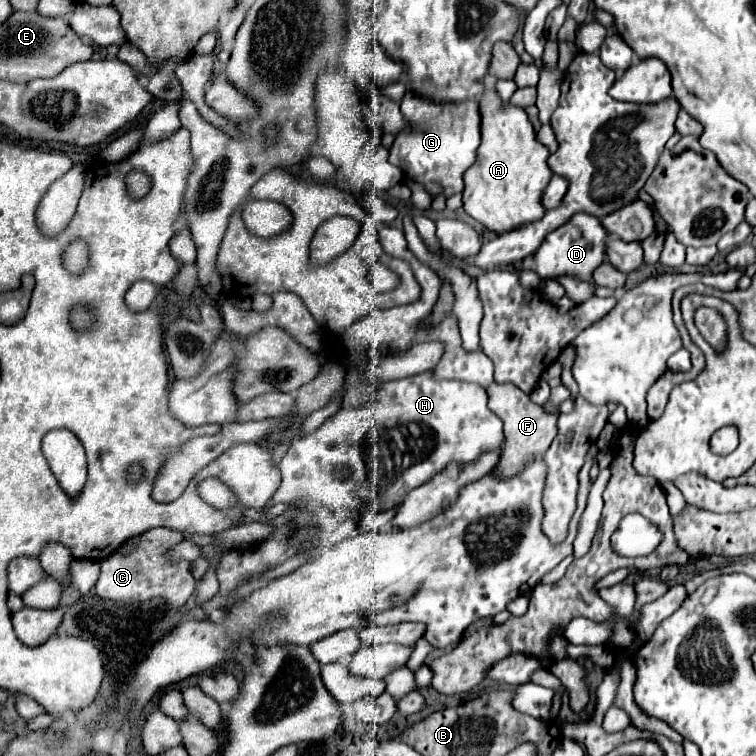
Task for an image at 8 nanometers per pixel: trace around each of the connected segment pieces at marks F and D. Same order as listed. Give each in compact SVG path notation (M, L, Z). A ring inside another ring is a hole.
M492 383L492 387L488 387L486 391L490 397L488 407L492 407L492 411L504 421L504 435L506 435L504 449L500 451L500 459L494 465L494 473L500 479L508 479L520 473L530 461L544 455L544 451L550 447L552 439L556 437L556 415L544 413L540 405L530 401L528 393L520 391L512 383Z
M576 213L566 225L554 229L546 235L542 245L534 251L534 255L526 257L522 265L514 263L518 271L534 271L542 281L572 277L578 281L592 281L592 273L600 263L606 261L606 241L610 233L602 227L600 219L588 213Z

